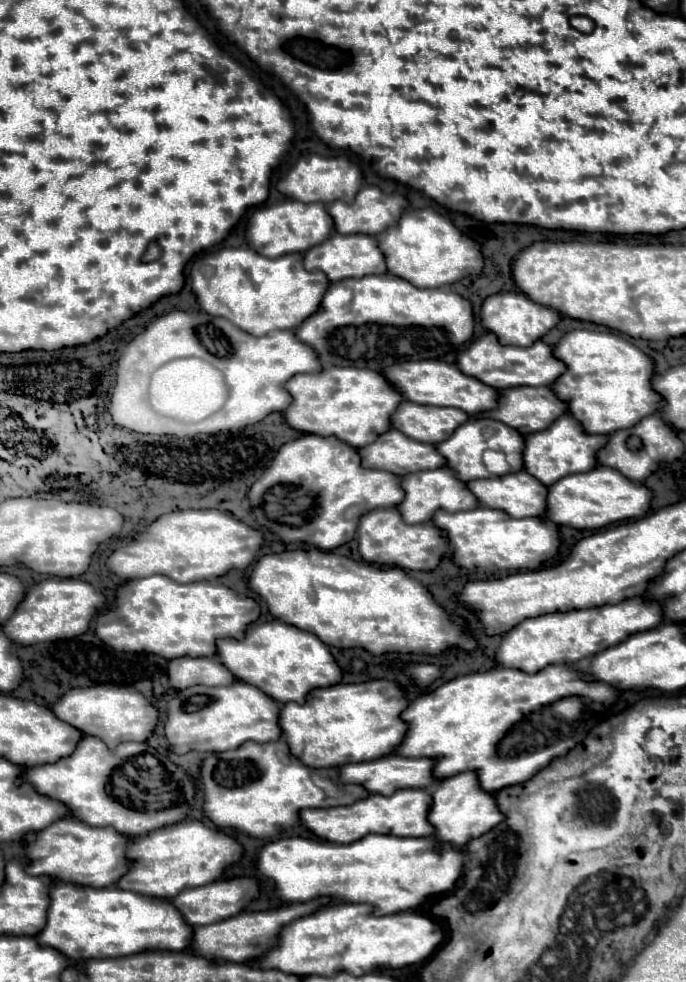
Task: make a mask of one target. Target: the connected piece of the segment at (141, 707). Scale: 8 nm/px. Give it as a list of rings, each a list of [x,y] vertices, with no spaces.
[[[92,685],[92,687],[74,687],[66,691],[54,705],[50,705],[52,713],[76,727],[82,735],[94,735],[106,741],[106,745],[118,745],[124,741],[146,741],[146,737],[154,731],[158,721],[158,711],[148,699],[136,691],[126,691],[118,685]]]

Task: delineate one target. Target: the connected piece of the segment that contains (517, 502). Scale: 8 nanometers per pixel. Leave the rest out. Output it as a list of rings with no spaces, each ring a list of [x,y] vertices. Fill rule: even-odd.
[[[526,471],[518,473],[508,473],[502,477],[492,477],[492,479],[474,479],[466,483],[468,491],[478,499],[480,505],[490,507],[490,509],[500,509],[508,513],[510,517],[542,517],[546,511],[546,487],[530,477]]]

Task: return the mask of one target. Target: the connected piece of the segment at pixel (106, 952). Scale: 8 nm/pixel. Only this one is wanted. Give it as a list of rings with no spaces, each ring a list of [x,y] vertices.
[[[54,881],[50,885],[50,905],[46,927],[36,935],[42,947],[52,947],[72,961],[86,961],[90,957],[122,957],[142,951],[184,951],[192,939],[192,927],[186,925],[178,909],[166,899],[152,899],[134,891],[122,891],[118,887],[76,887],[70,883]]]

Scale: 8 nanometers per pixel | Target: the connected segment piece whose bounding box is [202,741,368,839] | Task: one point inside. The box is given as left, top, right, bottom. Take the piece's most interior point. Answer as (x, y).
(256, 789)

